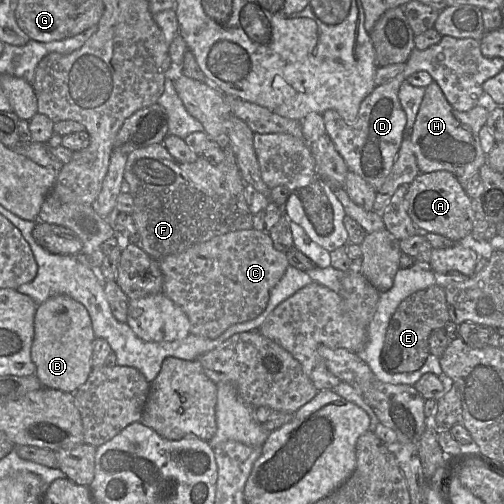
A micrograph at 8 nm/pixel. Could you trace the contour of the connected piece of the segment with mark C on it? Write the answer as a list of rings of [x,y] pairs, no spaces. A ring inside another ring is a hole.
[[[239,230],[216,236],[204,243],[168,255],[159,262],[163,274],[162,294],[180,306],[190,322],[190,333],[209,339],[219,337],[230,326],[257,318],[267,307],[271,290],[289,267],[286,253],[276,250],[269,233]]]

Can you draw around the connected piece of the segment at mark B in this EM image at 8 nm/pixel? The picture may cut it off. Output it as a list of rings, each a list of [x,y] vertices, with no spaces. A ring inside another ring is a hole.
[[[56,295],[37,305],[30,348],[35,375],[43,388],[75,393],[88,378],[95,335],[86,308],[66,295]]]

